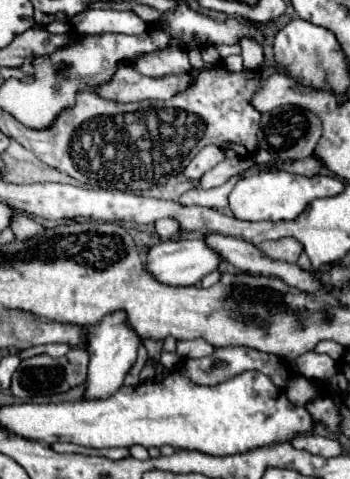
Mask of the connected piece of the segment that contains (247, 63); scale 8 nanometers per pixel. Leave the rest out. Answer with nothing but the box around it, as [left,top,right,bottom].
[240,37,264,69]

